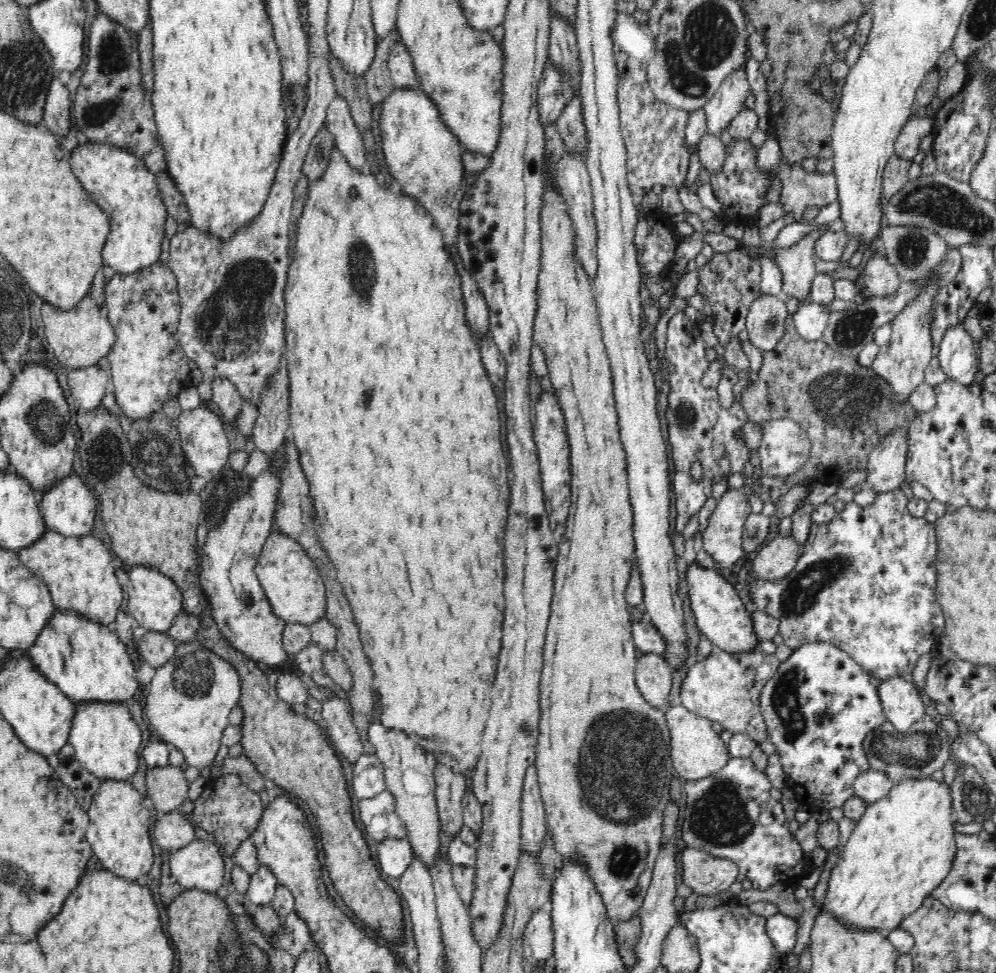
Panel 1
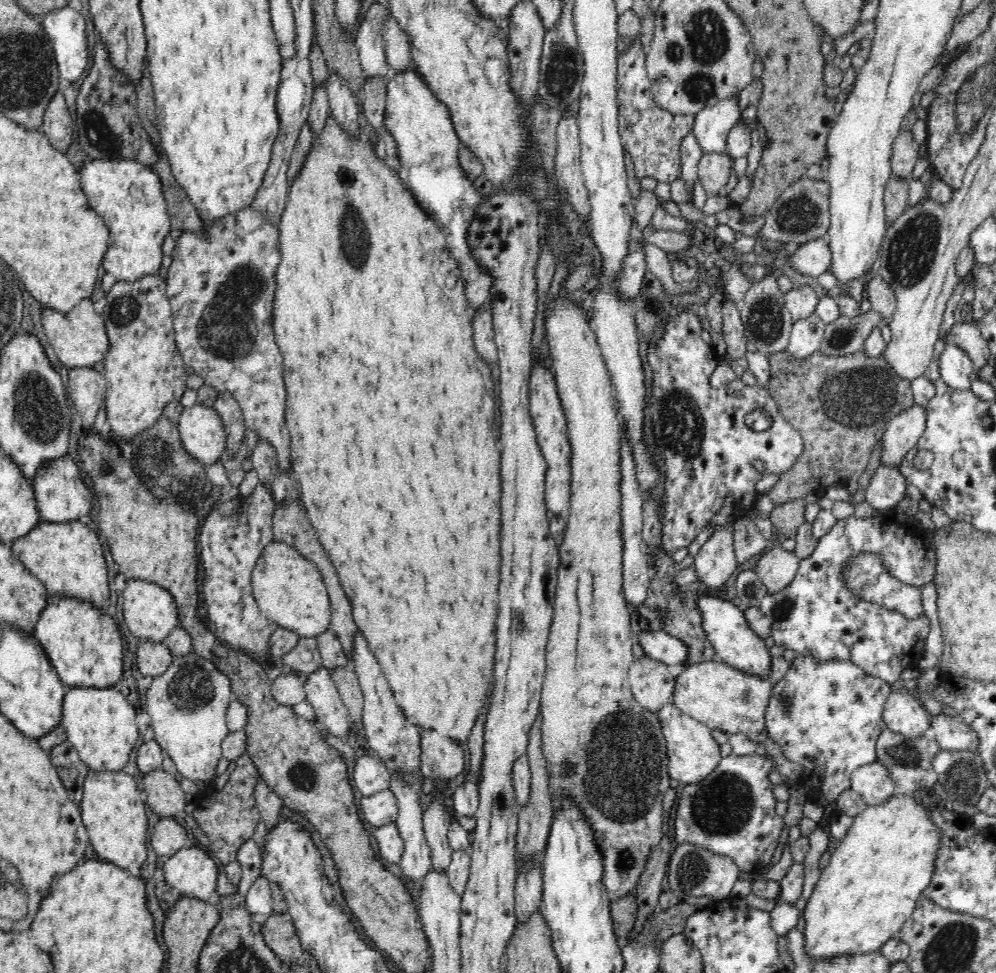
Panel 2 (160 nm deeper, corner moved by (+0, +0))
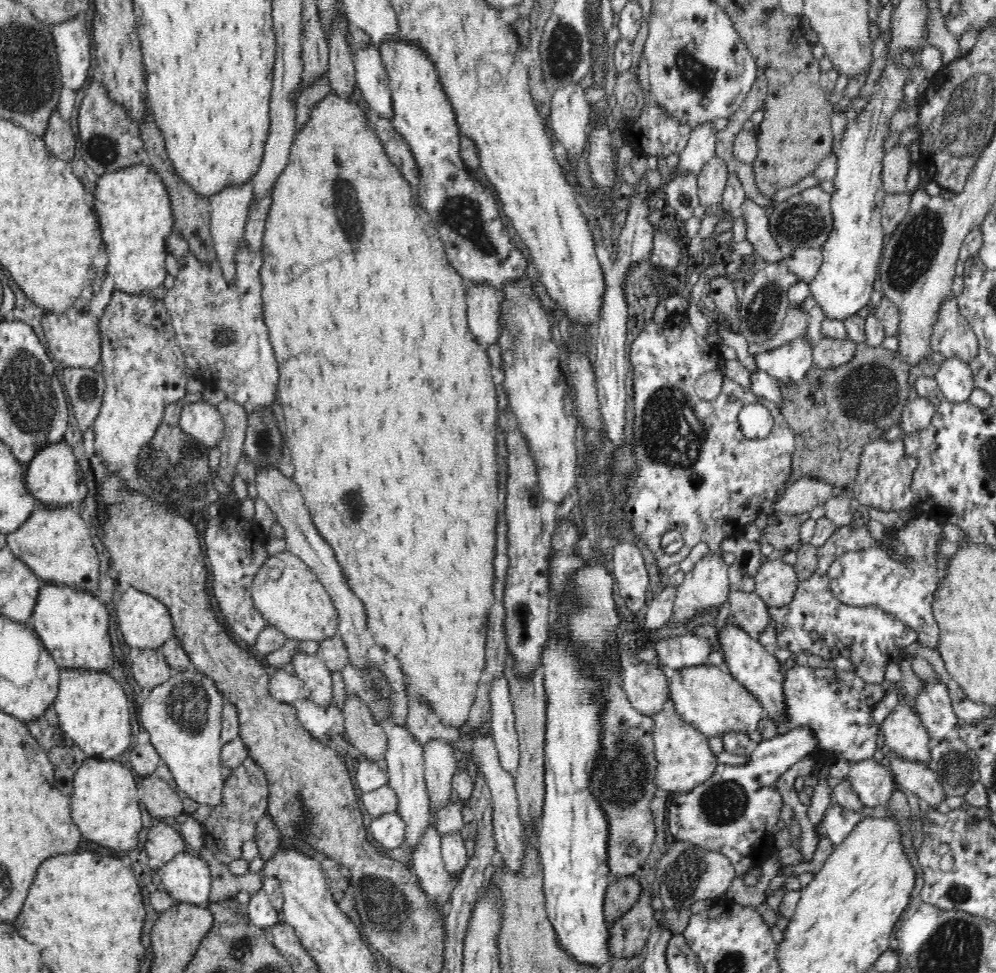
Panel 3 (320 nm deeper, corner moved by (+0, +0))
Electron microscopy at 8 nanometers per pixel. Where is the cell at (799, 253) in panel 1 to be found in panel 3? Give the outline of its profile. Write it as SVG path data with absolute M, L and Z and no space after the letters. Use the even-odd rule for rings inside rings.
M791 306L788 314L784 317L782 326L780 326L780 331L764 342L750 342L748 344L749 356L755 358L756 355L791 343L805 332L806 322L808 322L806 312L803 312L801 308L798 309L798 306Z

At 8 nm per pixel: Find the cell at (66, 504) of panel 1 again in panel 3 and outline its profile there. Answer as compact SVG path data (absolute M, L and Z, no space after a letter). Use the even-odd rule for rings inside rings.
M63 440L39 448L37 454L25 467L25 484L31 494L44 504L51 504L51 506L72 504L77 507L86 498L87 491L79 470L71 446Z

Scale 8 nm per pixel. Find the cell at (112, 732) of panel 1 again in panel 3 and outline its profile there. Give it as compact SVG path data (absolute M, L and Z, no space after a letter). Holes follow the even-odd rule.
M60 668L59 692L53 707L59 718L59 727L70 737L89 758L119 760L120 754L132 744L132 724L130 724L130 702L120 683L104 670L82 670L81 668Z

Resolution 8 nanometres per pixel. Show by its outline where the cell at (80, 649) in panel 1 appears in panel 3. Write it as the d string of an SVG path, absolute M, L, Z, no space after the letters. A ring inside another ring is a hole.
M42 581L36 592L36 604L28 624L36 631L39 639L60 668L81 668L82 670L104 670L110 668L113 649L108 635L108 610L94 591L82 590L77 586Z

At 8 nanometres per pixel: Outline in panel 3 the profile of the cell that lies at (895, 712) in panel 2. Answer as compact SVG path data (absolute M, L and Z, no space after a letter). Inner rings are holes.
M900 703L880 726L884 744L890 752L910 762L928 766L931 759L929 734L910 706Z

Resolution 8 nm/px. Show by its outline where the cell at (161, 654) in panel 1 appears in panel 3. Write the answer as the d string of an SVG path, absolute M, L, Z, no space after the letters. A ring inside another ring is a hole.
M160 648L141 651L133 660L132 672L136 682L150 690L166 682L173 673Z

